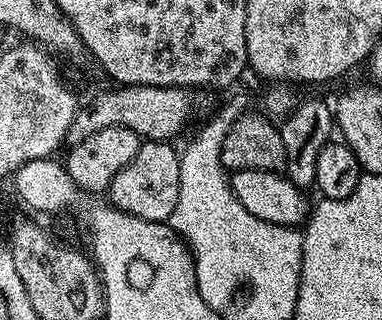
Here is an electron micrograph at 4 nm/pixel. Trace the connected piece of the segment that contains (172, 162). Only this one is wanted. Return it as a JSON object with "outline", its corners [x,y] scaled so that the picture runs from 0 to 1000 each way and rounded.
{"outline":[[[385,444],[364,453],[356,488],[314,538],[304,538],[304,563],[293,563],[283,597],[283,619],[306,656],[356,675],[366,688],[442,697],[450,650],[461,650],[461,613],[471,613],[471,481],[453,469],[445,444]]]}

